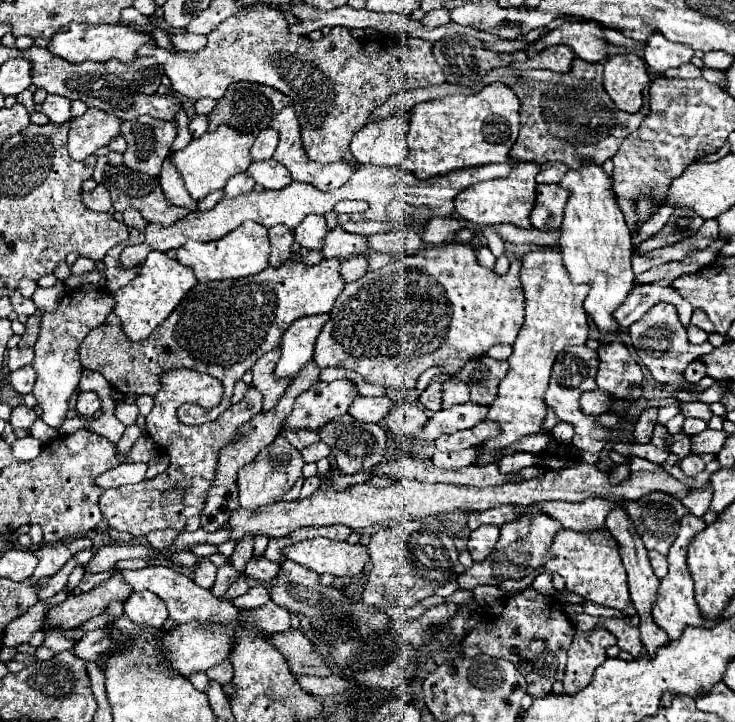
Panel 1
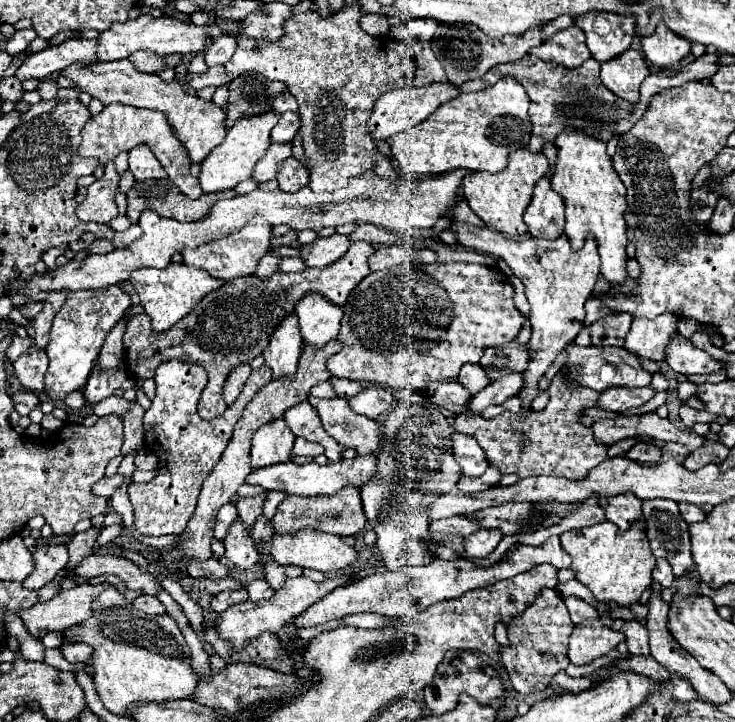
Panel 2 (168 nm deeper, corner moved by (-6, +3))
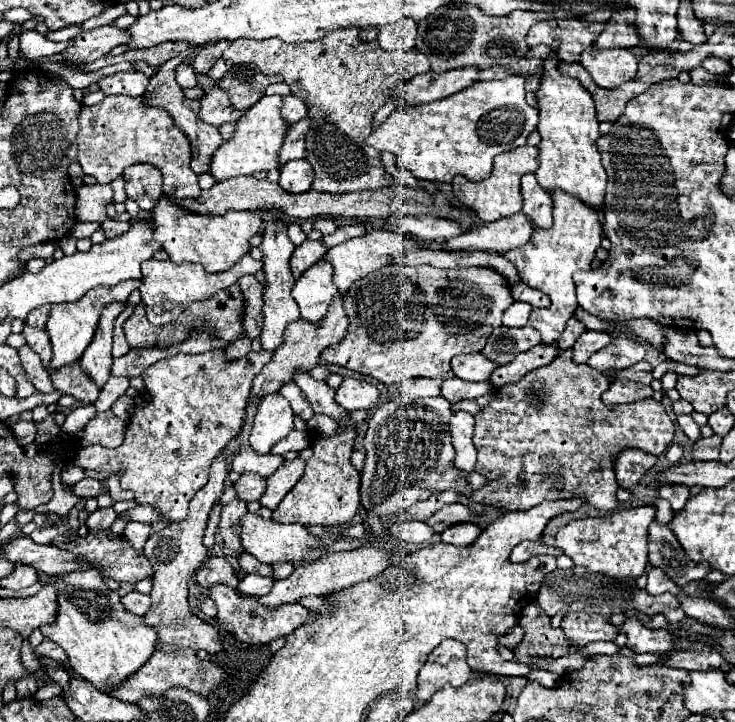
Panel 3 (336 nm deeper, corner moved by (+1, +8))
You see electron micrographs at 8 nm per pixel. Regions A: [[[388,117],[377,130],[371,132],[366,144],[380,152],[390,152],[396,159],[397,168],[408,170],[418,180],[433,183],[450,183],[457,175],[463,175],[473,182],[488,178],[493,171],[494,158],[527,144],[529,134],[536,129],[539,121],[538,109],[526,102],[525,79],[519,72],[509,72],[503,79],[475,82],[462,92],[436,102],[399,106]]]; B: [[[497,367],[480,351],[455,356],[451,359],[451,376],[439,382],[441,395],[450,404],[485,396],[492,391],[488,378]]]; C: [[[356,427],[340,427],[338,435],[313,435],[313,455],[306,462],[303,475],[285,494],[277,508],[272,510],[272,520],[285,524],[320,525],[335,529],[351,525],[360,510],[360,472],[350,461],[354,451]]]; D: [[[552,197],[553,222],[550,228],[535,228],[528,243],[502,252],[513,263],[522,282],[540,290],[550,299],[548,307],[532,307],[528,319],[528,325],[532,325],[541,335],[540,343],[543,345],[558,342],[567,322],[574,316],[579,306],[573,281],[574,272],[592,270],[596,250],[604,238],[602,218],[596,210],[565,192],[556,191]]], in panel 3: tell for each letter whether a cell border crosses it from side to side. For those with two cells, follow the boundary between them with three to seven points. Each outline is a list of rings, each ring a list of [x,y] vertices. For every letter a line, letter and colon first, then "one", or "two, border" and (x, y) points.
A: one
B: two, border (451, 375), (456, 375), (467, 381), (487, 380)
C: one
D: one

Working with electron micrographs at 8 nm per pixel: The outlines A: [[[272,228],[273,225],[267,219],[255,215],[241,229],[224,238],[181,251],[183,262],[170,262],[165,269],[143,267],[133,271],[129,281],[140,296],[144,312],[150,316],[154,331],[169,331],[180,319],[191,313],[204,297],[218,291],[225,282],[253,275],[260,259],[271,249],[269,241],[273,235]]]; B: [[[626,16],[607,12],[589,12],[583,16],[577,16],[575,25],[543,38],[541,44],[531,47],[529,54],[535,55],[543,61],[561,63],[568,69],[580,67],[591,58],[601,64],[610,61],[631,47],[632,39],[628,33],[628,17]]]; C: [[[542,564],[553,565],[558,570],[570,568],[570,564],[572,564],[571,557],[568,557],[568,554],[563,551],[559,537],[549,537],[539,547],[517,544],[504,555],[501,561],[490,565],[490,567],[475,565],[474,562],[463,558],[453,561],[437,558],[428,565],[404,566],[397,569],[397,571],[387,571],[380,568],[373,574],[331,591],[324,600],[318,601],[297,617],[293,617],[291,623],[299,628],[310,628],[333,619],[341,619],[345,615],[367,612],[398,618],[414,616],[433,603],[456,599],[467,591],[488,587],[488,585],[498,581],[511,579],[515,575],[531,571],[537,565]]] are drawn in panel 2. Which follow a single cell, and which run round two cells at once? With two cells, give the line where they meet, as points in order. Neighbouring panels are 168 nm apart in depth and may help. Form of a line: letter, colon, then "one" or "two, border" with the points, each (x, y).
A: two, border (182, 263), (203, 268), (215, 278), (221, 278), (225, 281)
B: two, border (575, 23), (584, 34), (585, 45), (591, 57)
C: one

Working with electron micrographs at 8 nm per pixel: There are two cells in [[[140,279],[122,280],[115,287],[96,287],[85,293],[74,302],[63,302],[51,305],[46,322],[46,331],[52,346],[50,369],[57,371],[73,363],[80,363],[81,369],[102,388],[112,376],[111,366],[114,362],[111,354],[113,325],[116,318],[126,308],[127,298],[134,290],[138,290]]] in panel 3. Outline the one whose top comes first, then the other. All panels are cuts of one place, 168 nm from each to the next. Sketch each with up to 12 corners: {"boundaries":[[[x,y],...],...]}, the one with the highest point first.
{"boundaries":[[[140,279],[96,287],[51,305],[50,369],[78,363],[101,312],[127,303]],[[126,303],[101,312],[79,361],[99,389],[112,376],[113,325]]]}

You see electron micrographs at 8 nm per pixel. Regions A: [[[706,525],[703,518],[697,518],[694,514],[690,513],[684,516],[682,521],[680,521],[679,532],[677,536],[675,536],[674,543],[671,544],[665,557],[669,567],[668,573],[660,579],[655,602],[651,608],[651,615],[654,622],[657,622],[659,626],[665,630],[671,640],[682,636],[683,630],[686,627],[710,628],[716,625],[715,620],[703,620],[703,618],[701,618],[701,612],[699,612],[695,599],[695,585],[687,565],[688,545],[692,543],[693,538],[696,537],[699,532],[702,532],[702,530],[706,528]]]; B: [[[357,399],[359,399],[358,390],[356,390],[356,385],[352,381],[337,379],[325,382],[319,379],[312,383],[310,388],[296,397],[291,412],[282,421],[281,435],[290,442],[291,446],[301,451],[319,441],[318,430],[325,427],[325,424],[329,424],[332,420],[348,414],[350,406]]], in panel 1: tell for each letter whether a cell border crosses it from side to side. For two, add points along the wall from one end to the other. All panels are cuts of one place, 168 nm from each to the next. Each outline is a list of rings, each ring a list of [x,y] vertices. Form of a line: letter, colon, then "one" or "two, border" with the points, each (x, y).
A: one
B: two, border (281, 430), (311, 429), (316, 433)

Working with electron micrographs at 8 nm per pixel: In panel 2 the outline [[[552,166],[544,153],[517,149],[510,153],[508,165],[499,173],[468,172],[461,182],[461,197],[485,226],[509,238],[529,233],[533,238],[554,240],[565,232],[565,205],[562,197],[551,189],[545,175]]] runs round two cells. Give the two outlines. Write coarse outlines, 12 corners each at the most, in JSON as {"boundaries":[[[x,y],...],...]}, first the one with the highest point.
{"boundaries":[[[510,153],[499,173],[468,172],[461,197],[485,226],[527,233],[534,185],[552,166],[544,153]],[[546,176],[524,211],[527,233],[554,240],[565,232],[564,200]]]}

